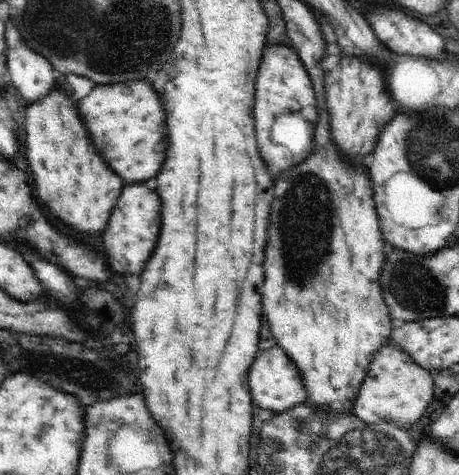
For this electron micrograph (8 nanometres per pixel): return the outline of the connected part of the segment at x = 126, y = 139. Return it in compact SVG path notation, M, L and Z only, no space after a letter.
M126 81L118 85L98 85L86 99L80 101L80 113L82 113L82 119L86 121L86 127L90 129L89 134L96 149L102 153L106 163L124 179L124 183L148 181L160 173L160 167L164 165L164 159L166 159L168 137L164 133L168 129L166 129L166 113L160 103L160 95L154 91L152 83Z

